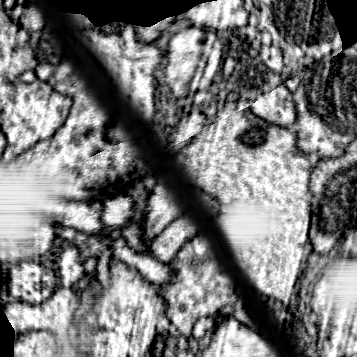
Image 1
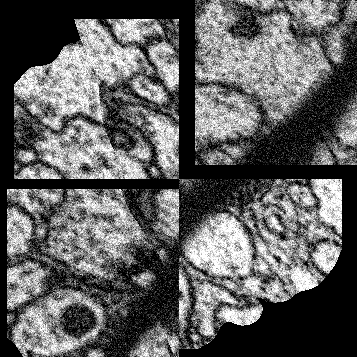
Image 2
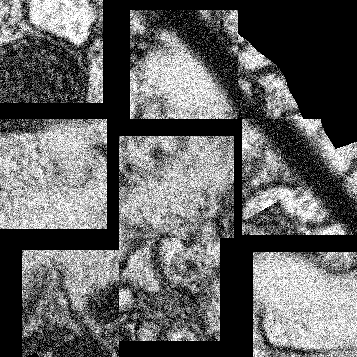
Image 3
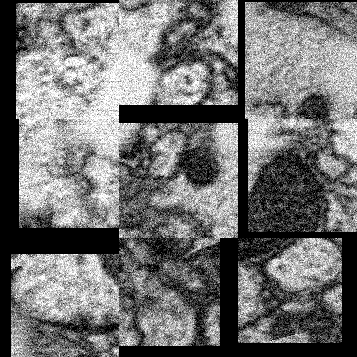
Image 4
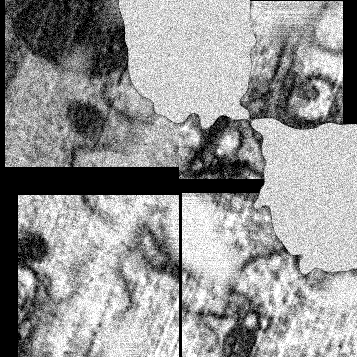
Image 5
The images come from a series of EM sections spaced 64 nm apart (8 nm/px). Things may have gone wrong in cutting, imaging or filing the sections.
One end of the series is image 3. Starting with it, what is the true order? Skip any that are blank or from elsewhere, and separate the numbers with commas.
3, 4, 5, 1, 2

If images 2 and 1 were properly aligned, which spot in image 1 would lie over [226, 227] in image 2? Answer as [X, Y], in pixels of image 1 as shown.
[260, 354]

